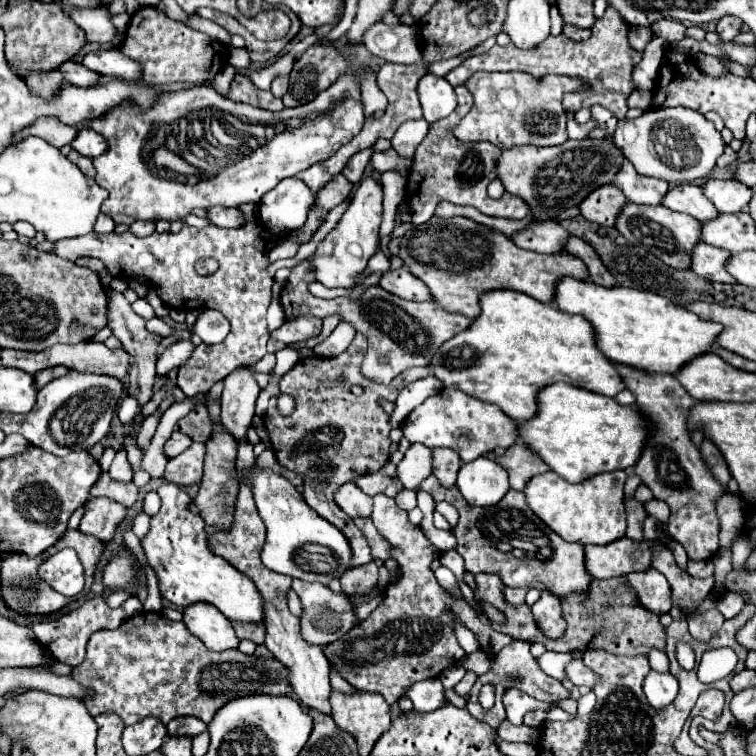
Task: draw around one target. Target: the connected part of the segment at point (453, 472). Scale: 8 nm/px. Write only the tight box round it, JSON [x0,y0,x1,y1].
[433,447,461,487]

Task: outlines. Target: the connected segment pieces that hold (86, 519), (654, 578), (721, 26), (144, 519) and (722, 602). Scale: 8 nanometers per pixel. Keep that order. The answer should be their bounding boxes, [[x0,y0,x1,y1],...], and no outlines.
[[79,497,127,543],[625,569,672,614],[717,15,743,43],[133,513,149,539],[717,593,743,619]]

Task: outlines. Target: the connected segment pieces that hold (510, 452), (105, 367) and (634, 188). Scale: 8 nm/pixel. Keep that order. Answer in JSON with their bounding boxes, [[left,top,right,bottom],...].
[[485,443,549,491],[1,343,129,379],[615,159,669,205]]

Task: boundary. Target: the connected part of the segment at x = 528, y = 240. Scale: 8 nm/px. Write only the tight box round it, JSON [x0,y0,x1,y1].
[515,221,569,255]

